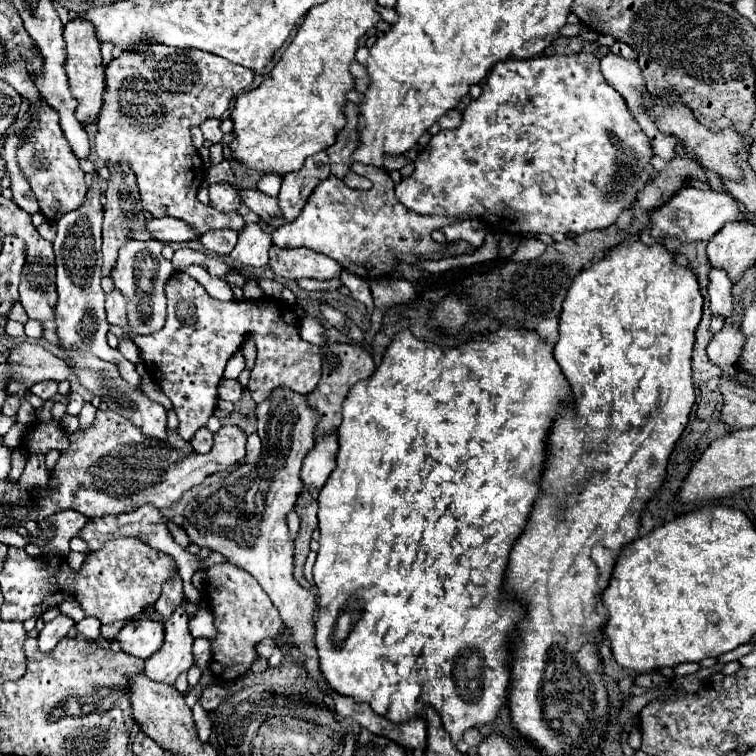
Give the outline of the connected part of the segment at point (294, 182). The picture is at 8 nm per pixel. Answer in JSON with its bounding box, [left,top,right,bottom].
[277,152,331,222]

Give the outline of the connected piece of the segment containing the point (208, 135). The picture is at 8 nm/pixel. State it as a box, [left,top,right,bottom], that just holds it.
[201,118,223,142]

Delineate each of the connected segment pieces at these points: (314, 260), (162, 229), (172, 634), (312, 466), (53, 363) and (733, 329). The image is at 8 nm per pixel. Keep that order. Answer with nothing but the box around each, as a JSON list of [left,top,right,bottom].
[[269,246,343,280],[147,216,199,242],[145,600,193,684],[301,430,339,488],[7,342,73,396],[707,324,743,368]]

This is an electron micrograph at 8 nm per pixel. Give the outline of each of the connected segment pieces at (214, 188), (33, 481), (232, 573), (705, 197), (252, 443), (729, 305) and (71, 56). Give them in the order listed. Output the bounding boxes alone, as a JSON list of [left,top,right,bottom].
[[209,182,241,210],[19,454,49,488],[205,566,283,680],[651,188,739,242],[245,434,261,462],[709,268,733,318],[63,18,105,124]]

